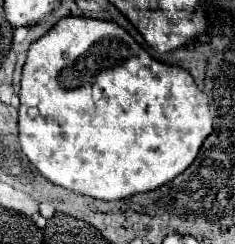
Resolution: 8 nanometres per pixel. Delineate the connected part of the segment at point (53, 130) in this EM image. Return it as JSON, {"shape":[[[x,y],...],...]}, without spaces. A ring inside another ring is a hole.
{"shape":[[[66,16],[58,20],[58,24],[44,34],[40,40],[36,40],[30,50],[26,64],[22,68],[22,84],[20,84],[20,108],[18,108],[18,132],[20,132],[20,148],[24,156],[30,160],[30,164],[52,184],[62,186],[66,190],[92,196],[96,200],[122,200],[138,192],[150,192],[156,190],[170,180],[174,180],[178,174],[190,168],[190,164],[196,160],[204,140],[214,132],[214,114],[208,106],[208,98],[204,92],[198,90],[192,76],[178,68],[178,66],[166,66],[158,60],[154,60],[122,26],[108,20],[94,20],[94,18],[80,18],[80,16]]]}

